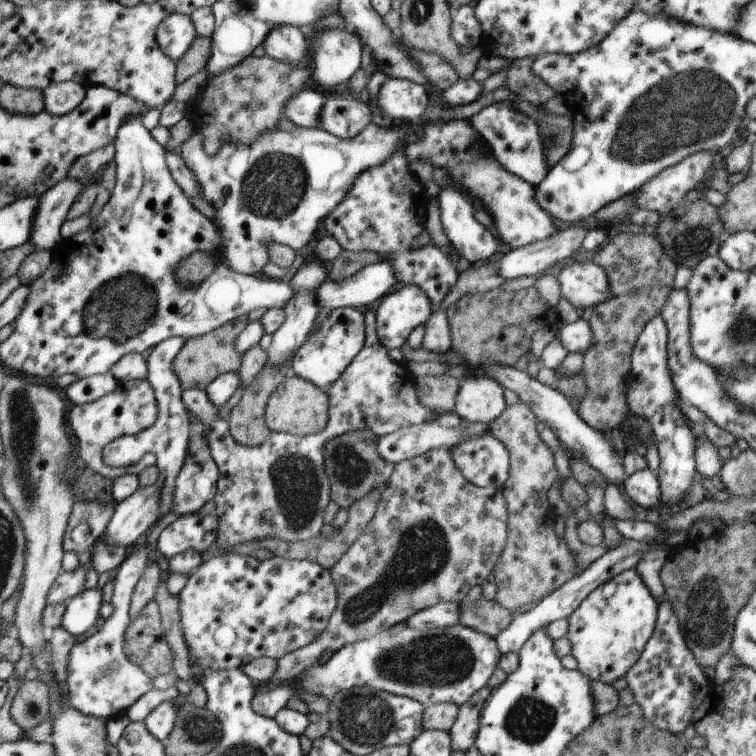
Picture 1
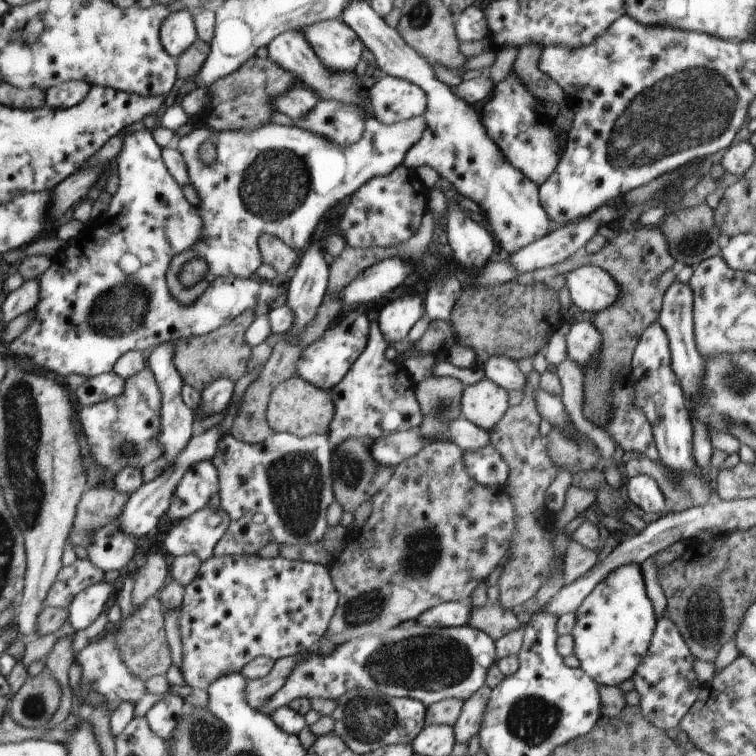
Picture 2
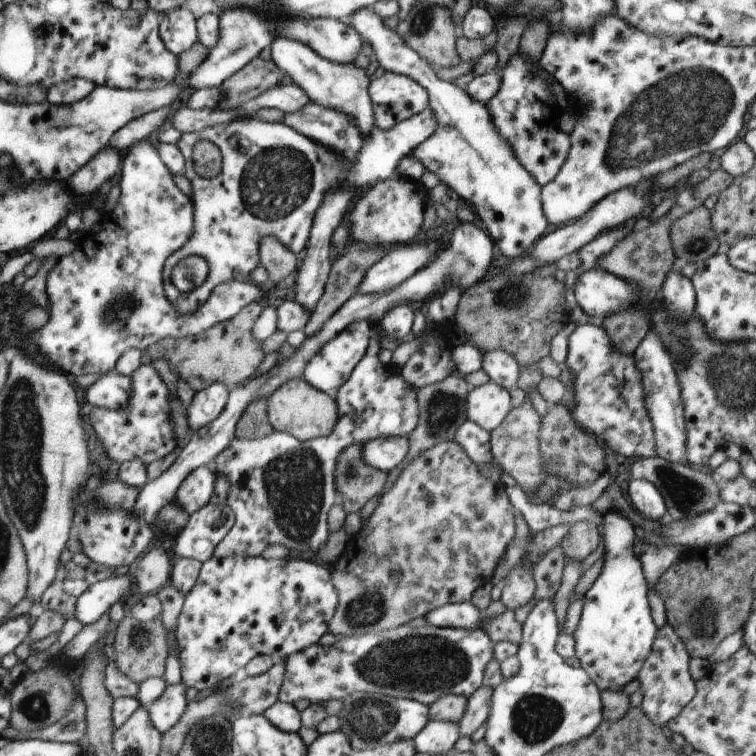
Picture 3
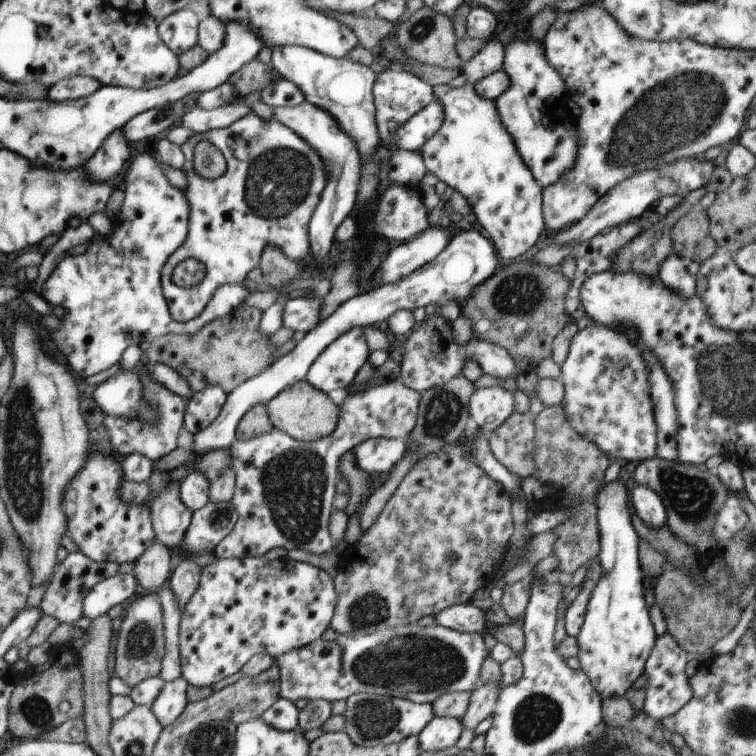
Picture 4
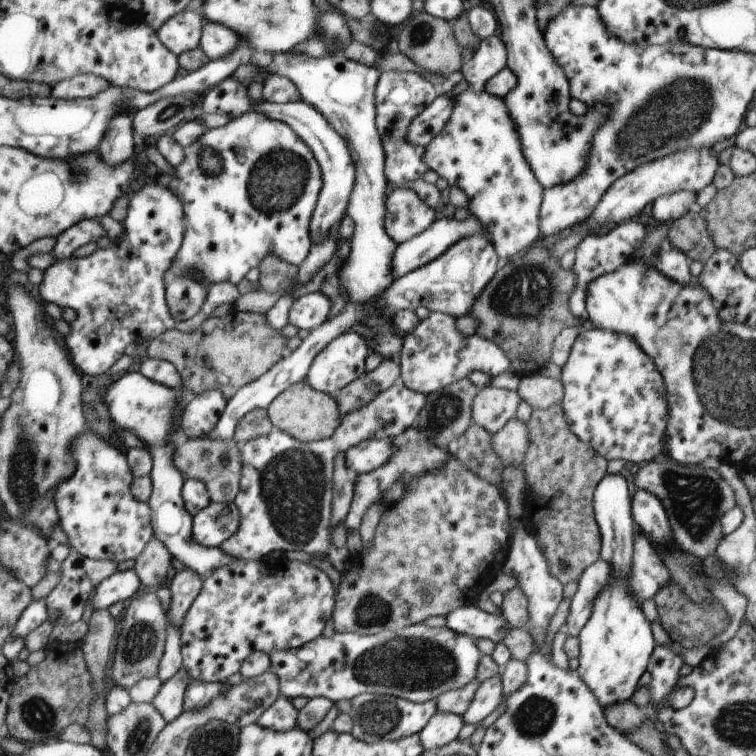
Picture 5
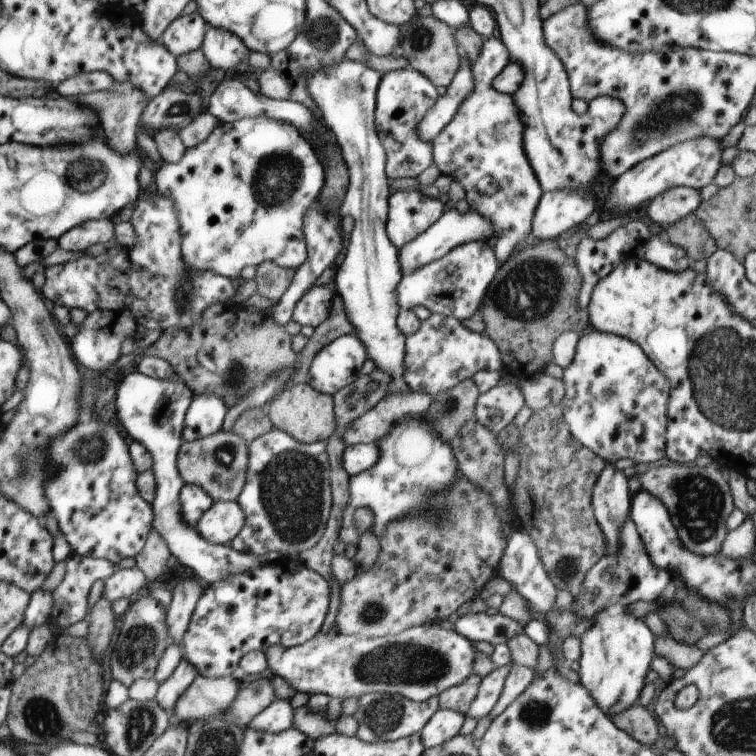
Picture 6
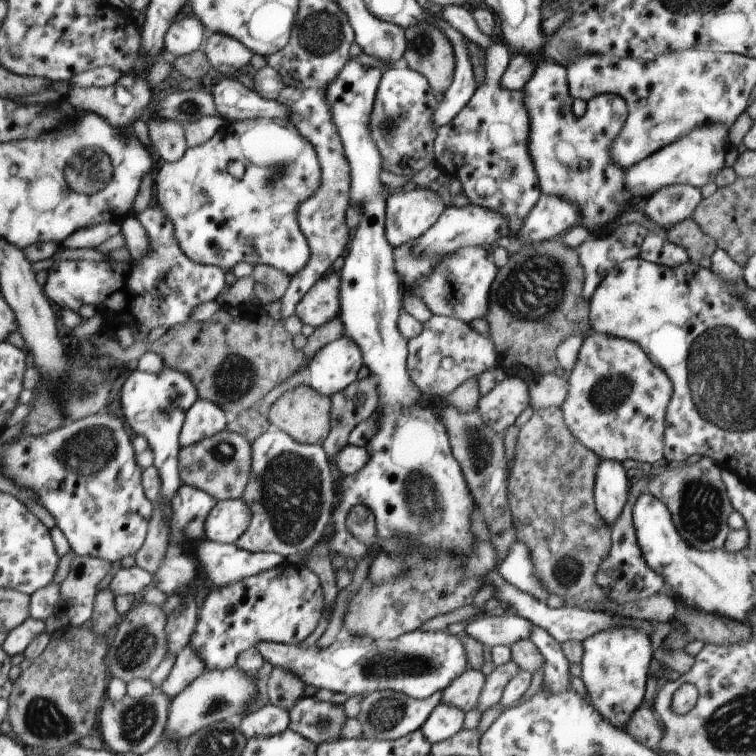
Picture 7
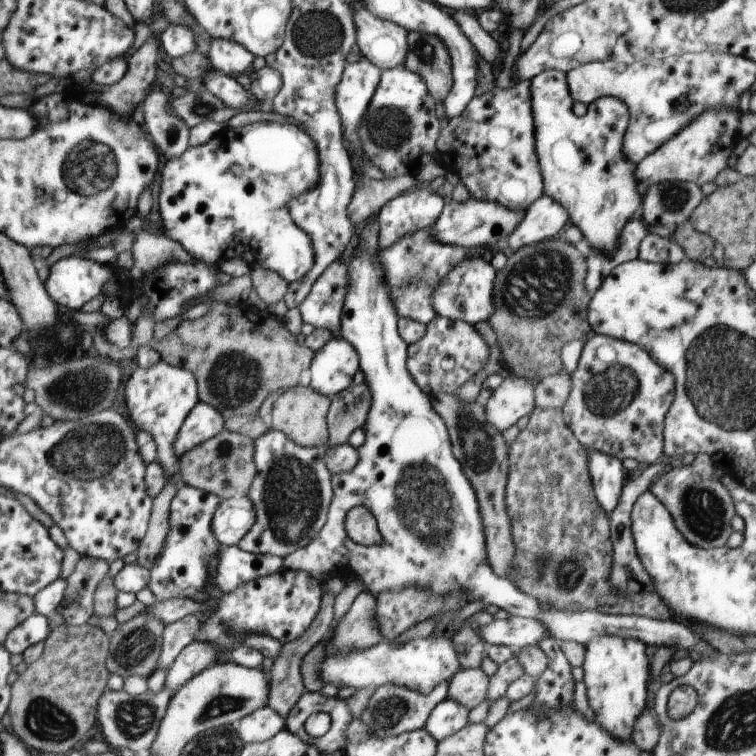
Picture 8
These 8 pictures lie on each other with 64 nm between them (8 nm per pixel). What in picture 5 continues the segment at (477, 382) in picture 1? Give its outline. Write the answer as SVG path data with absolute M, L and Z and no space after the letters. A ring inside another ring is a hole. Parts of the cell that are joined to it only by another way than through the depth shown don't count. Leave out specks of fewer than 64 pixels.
M494 386L480 389L472 403L472 422L493 435L516 417L520 401L521 396L515 390Z

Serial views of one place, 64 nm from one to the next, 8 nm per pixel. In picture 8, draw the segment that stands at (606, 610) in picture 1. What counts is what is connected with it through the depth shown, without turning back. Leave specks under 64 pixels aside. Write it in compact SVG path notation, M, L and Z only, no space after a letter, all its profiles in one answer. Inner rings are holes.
M586 449L588 472L590 473L593 491L599 505L610 516L618 504L622 487L626 483L625 469L622 462L603 452ZM618 635L614 636L603 636L593 641L590 641L586 644L586 652L585 652L585 659L583 660L583 671L584 671L584 682L586 686L586 694L588 698L588 704L591 714L594 717L594 720L606 731L609 732L615 739L622 739L626 741L630 741L632 738L633 728L636 722L636 719L646 710L649 708L650 697L648 696L648 692L651 690L650 686L650 676L651 676L651 664L648 661L646 656L646 645L643 642L640 642L638 639L629 639L624 638Z

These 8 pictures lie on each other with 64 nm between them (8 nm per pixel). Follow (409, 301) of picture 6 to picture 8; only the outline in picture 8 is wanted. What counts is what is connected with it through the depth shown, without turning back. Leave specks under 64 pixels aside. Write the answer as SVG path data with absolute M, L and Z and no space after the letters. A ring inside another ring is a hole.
M469 257L453 268L437 286L433 294L433 307L438 315L450 320L466 321L471 325L488 321L490 315L495 311L492 291L494 290L494 279L497 270L491 262L482 257Z

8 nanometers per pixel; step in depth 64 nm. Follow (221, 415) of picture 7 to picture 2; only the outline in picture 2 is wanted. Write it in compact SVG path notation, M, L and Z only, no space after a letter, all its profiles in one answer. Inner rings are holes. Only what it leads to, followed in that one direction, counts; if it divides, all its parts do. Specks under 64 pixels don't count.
M216 379L201 391L201 404L197 406L194 416L203 419L213 414L220 414L231 402L234 385L230 379Z

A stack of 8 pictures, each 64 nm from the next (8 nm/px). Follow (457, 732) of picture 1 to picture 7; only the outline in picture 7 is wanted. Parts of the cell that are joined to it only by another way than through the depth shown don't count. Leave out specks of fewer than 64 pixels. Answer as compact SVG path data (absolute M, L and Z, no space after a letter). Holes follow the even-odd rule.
M510 659L506 664L497 666L494 671L485 676L485 683L477 702L478 709L482 711L494 706L501 700L505 686L512 680L521 669Z

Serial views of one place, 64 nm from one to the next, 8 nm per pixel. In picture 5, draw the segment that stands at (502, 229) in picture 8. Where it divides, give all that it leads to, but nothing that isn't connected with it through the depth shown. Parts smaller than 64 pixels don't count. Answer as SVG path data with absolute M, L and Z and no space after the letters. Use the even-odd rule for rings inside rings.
M469 214L464 220L457 220L455 217L444 217L436 219L426 230L423 230L419 235L406 241L404 244L397 245L392 259L392 274L396 279L401 276L432 262L441 254L444 254L448 248L456 244L459 240L474 236L482 235L485 226L474 215Z

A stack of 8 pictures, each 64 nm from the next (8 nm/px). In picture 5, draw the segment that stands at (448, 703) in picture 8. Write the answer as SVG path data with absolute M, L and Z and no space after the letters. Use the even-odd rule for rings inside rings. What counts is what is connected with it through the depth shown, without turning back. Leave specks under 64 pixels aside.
M437 711L419 732L421 745L426 750L447 745L458 739L458 733L464 724L463 715Z

